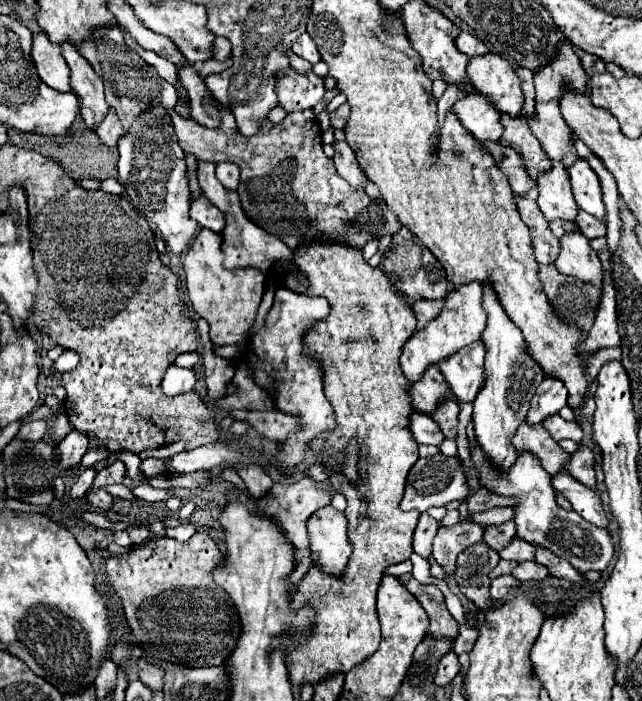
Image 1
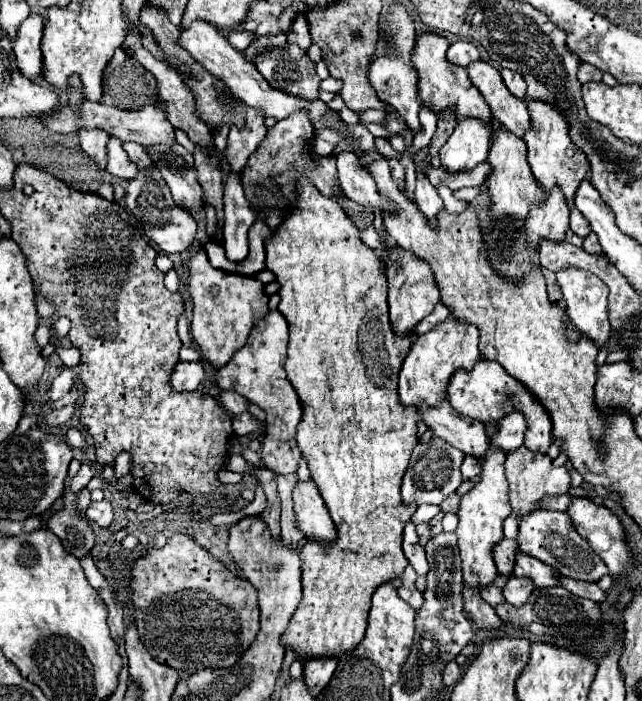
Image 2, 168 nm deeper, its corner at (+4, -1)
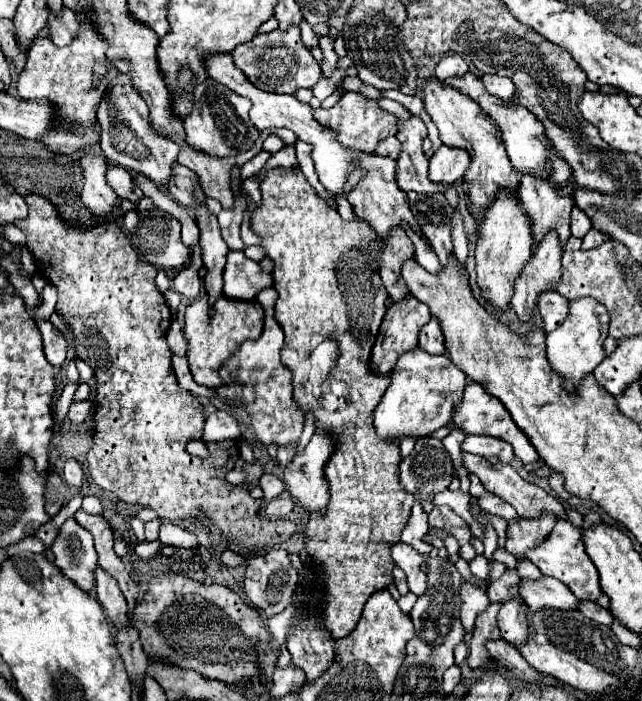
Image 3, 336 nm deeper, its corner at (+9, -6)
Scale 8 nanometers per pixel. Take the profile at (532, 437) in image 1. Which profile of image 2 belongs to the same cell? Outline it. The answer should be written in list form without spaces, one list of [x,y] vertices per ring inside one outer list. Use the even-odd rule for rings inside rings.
[[[524,446],[518,448],[514,454],[506,456],[506,478],[510,484],[510,506],[512,506],[512,514],[516,514],[518,518],[534,512],[540,508],[540,500],[544,496],[560,496],[566,494],[570,490],[570,474],[566,470],[566,466],[562,468],[554,468],[552,466],[552,458],[548,458],[546,454],[534,454],[530,450],[526,450]]]

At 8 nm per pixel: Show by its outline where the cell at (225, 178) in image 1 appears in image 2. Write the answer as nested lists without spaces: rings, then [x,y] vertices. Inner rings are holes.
[[[228,172],[224,186],[224,250],[230,262],[242,262],[248,256],[248,228],[254,224],[256,212],[244,196],[244,188],[234,174]]]

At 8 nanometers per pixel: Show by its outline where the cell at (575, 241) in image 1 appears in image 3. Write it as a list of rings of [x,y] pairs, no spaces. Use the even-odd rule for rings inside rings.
[[[571,299],[569,301],[569,315],[557,327],[555,331],[547,333],[547,359],[551,367],[563,377],[563,387],[567,391],[573,391],[577,381],[585,375],[591,373],[603,359],[603,341],[609,335],[609,313],[597,299]]]

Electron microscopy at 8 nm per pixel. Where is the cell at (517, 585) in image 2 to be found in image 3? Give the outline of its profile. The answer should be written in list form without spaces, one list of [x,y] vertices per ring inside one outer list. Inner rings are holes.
[[[521,597],[509,599],[509,603],[501,603],[497,623],[505,641],[523,643],[527,639],[527,613],[529,607],[525,607],[525,601]]]

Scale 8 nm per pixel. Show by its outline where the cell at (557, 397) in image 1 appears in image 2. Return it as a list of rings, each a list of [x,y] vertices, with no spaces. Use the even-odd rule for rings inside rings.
[[[508,414],[498,420],[494,432],[490,434],[490,444],[502,448],[506,454],[514,452],[522,446],[522,434],[526,430],[526,422],[522,422],[522,414]]]

